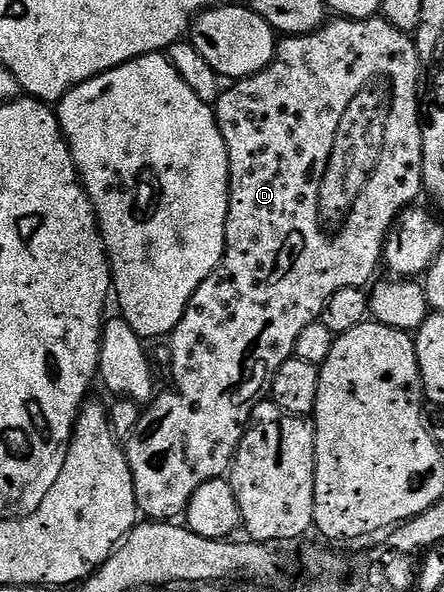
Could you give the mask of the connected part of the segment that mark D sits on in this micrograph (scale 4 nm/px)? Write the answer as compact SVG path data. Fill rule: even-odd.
M341 18L331 19L322 25L316 32L310 33L309 36L287 36L279 39L276 44L274 61L264 70L260 70L254 76L248 76L244 80L231 83L230 89L223 91L218 97L216 105L216 115L218 118L218 129L226 143L228 150L228 158L230 159L230 213L226 219L226 249L222 255L222 261L216 266L216 270L210 277L203 282L196 290L196 294L192 294L192 298L188 302L188 306L184 310L184 318L180 318L180 322L175 326L174 331L168 337L170 343L170 372L174 375L174 384L178 389L175 392L159 391L154 399L149 401L148 407L143 411L140 422L136 422L136 430L132 430L132 434L125 441L124 451L130 469L132 470L132 478L134 479L134 493L138 499L138 511L147 521L150 522L174 522L185 513L188 502L192 498L192 494L196 494L196 490L200 490L200 486L204 486L204 482L209 480L221 480L230 471L231 464L234 463L234 455L238 453L240 442L246 433L246 425L250 422L250 415L254 409L254 405L263 399L264 393L269 389L270 382L274 375L280 370L280 366L284 366L286 360L291 359L294 355L294 343L296 338L300 338L300 330L304 330L304 326L312 326L319 323L322 318L322 312L326 308L327 300L332 298L332 294L336 294L345 288L361 288L365 289L367 285L375 279L374 271L377 270L378 264L383 263L384 253L386 250L386 238L390 235L391 228L394 227L396 221L401 217L407 208L415 203L414 200L418 195L423 195L424 185L422 182L422 125L420 119L420 69L418 66L418 45L412 39L411 33L396 30L396 26L392 26L381 18L372 20L344 20Z

